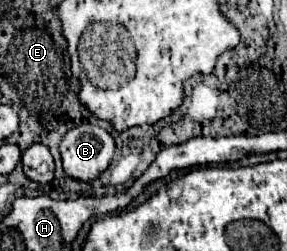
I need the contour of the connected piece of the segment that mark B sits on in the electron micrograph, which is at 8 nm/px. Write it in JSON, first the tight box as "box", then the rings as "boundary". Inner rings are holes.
{"box":[59,123,115,183],"boundary":[[[87,123],[79,125],[79,129],[71,129],[71,133],[63,137],[59,151],[65,175],[87,183],[97,179],[109,167],[115,141],[105,129]]]}

